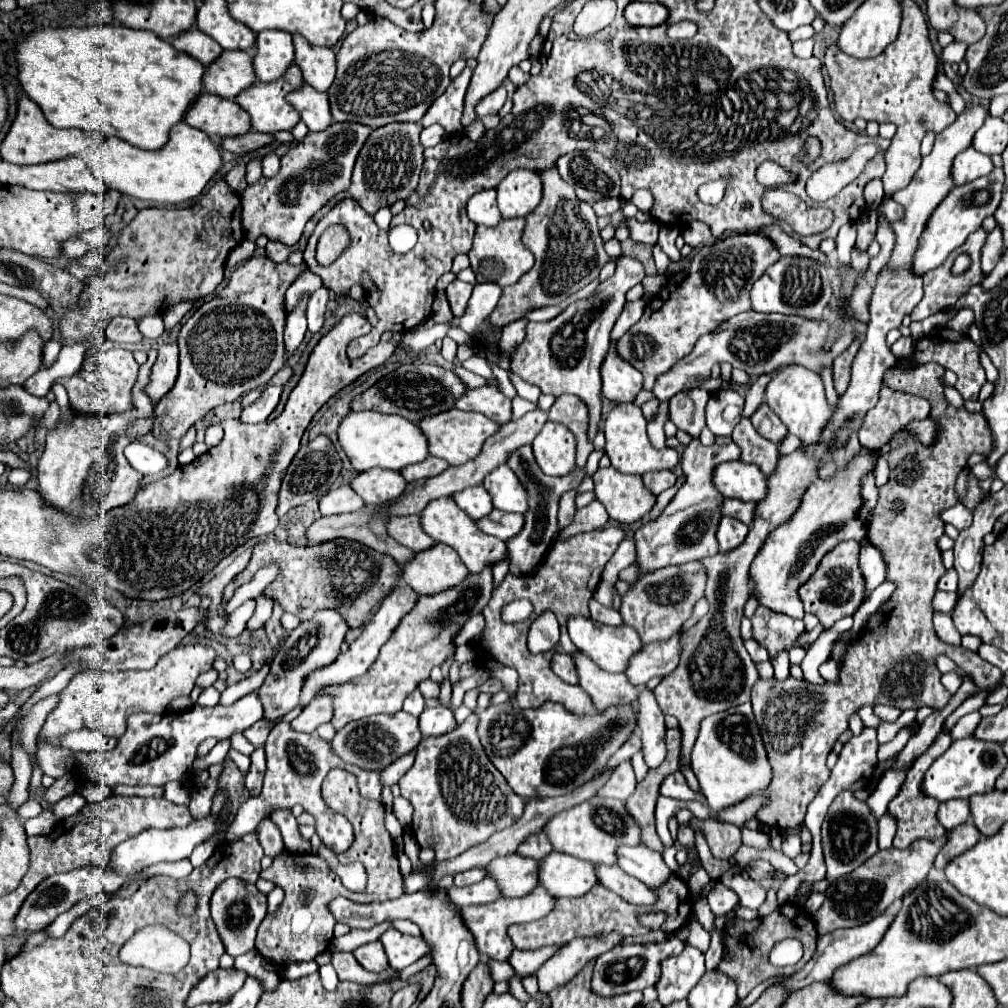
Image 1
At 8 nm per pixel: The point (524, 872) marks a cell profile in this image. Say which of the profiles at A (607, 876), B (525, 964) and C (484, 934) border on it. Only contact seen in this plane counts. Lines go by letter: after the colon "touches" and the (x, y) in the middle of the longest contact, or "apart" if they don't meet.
A: apart
B: apart
C: touches (521, 895)

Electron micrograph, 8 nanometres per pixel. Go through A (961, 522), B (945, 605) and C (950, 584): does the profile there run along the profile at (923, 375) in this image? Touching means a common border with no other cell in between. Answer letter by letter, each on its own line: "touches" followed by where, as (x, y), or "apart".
A: touches (944, 510)
B: touches (932, 600)
C: touches (940, 578)

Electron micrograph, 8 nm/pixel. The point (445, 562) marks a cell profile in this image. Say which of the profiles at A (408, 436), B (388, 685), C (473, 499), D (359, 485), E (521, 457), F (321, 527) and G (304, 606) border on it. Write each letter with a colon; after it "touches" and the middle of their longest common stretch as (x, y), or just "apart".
A: apart
B: touches (446, 590)
C: apart
D: apart
E: apart
F: touches (409, 560)
G: touches (401, 574)

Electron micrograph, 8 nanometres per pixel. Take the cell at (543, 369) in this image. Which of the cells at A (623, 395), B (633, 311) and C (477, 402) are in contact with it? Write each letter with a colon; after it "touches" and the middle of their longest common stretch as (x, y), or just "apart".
A: touches (601, 367)
B: touches (615, 322)
C: apart

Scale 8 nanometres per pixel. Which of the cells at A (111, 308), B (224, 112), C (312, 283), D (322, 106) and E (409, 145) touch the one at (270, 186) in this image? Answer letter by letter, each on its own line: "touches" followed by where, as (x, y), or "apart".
A: touches (241, 217)
B: apart
C: apart
D: touches (321, 130)
E: touches (354, 164)

